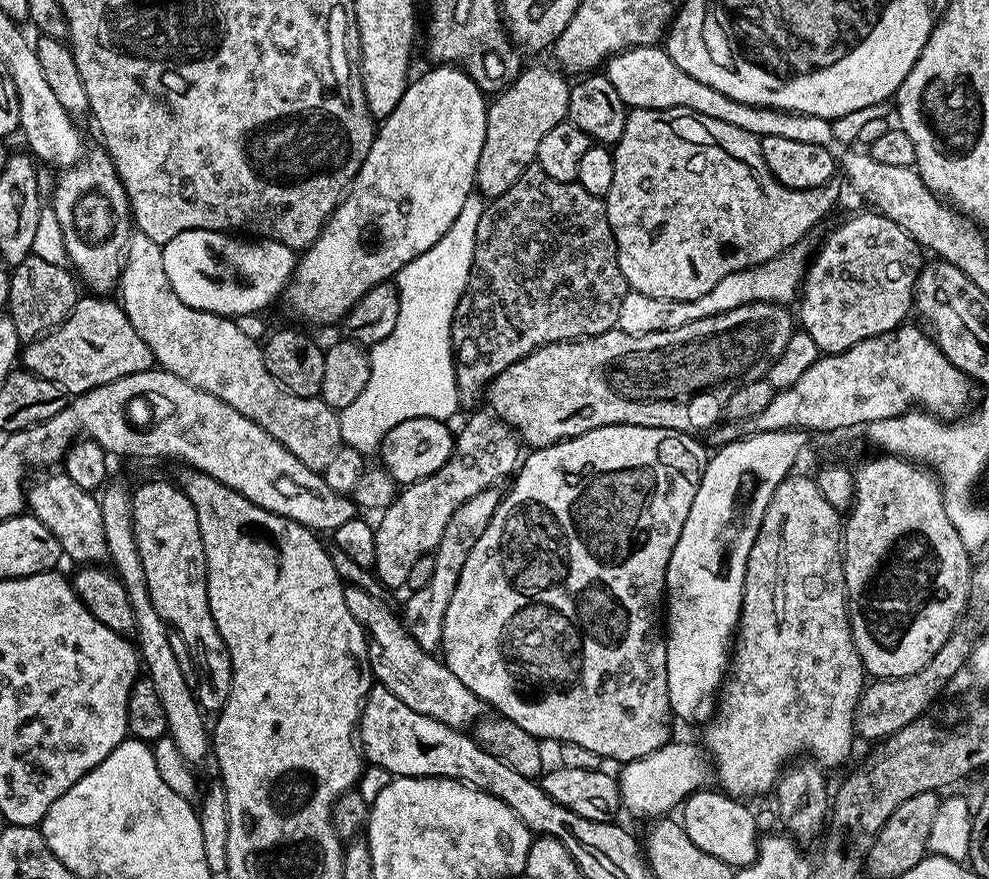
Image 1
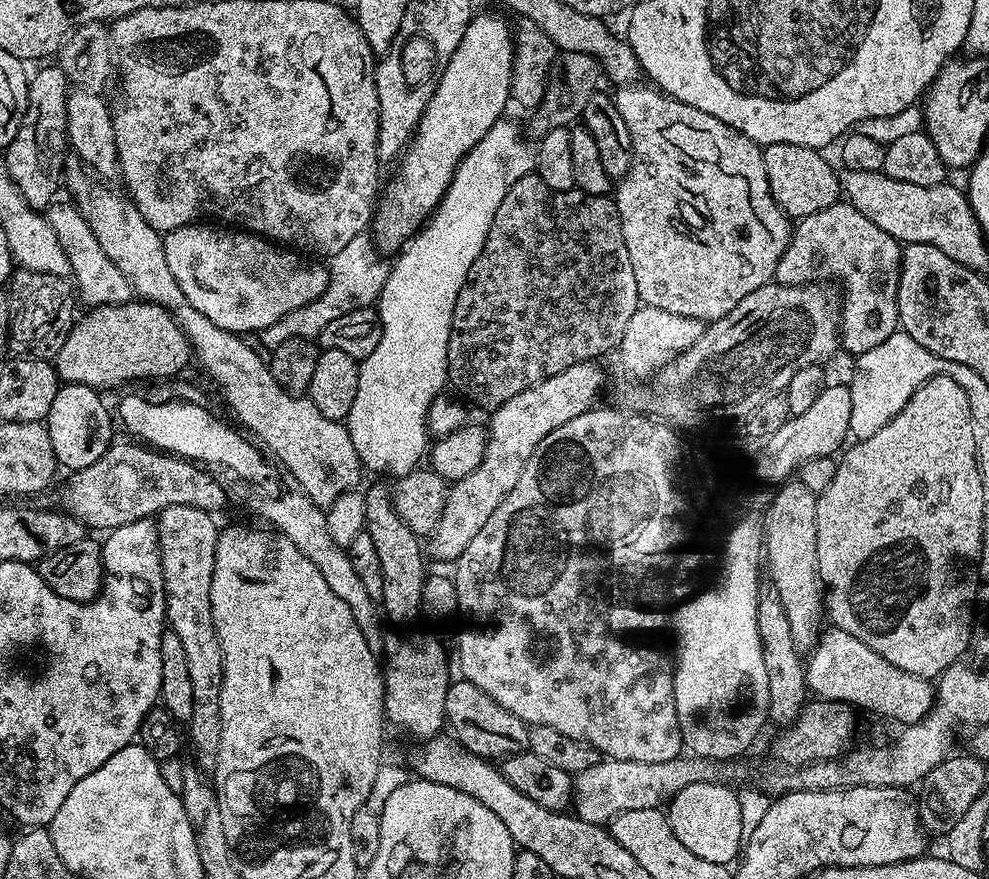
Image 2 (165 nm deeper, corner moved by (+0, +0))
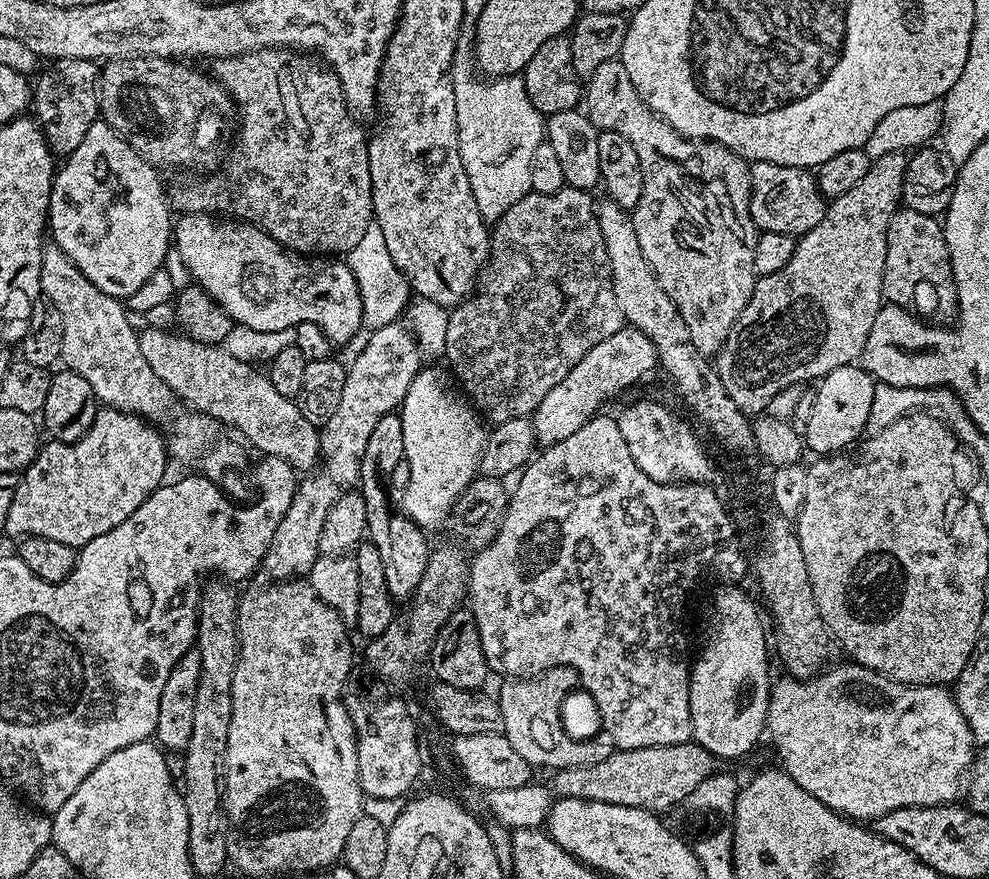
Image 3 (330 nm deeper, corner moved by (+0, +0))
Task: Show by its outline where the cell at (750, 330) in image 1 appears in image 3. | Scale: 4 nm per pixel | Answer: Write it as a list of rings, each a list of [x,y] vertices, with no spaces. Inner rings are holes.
[[[903,152],[882,154],[875,157],[870,166],[870,174],[866,174],[866,178],[862,178],[862,182],[858,182],[858,186],[846,190],[846,194],[835,197],[825,207],[822,222],[818,222],[818,226],[814,226],[814,230],[805,232],[803,236],[795,241],[793,256],[789,258],[789,261],[780,270],[775,271],[774,274],[761,276],[757,279],[750,302],[744,307],[742,314],[738,314],[726,342],[714,357],[716,373],[720,376],[722,386],[726,386],[730,398],[734,398],[736,405],[746,414],[763,413],[768,407],[770,398],[774,398],[774,394],[778,394],[778,390],[783,390],[786,386],[804,384],[809,382],[808,380],[817,379],[816,381],[819,381],[823,377],[831,376],[839,368],[855,365],[863,357],[866,338],[870,338],[870,326],[874,326],[874,318],[882,306],[882,297],[884,295],[882,274],[886,266],[886,221],[893,212],[901,207],[907,165],[908,156]]]

